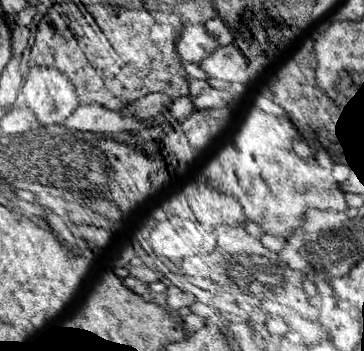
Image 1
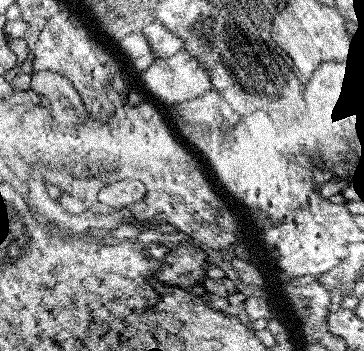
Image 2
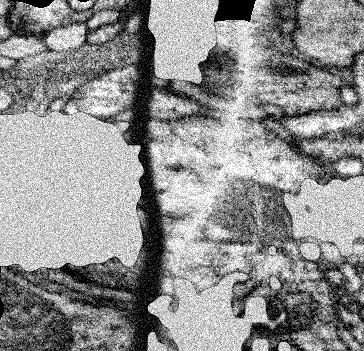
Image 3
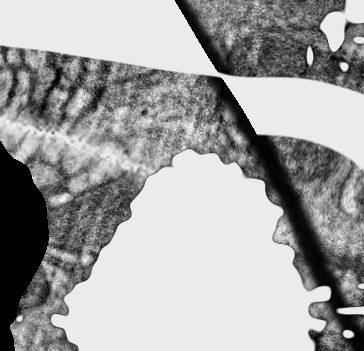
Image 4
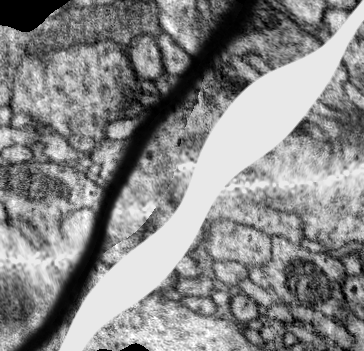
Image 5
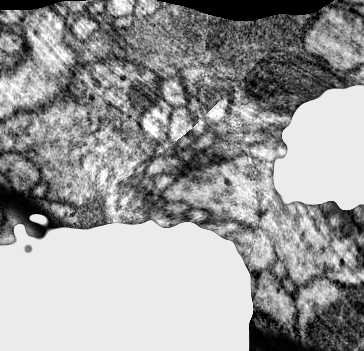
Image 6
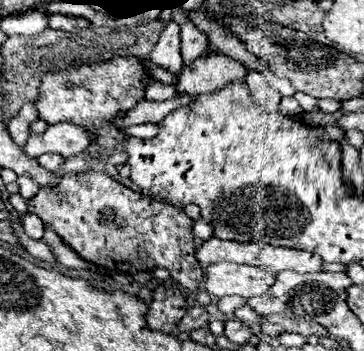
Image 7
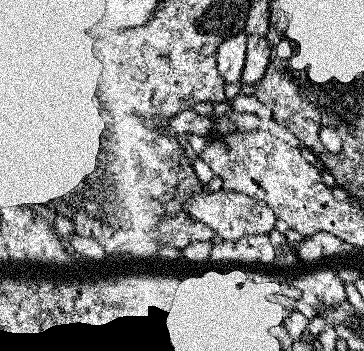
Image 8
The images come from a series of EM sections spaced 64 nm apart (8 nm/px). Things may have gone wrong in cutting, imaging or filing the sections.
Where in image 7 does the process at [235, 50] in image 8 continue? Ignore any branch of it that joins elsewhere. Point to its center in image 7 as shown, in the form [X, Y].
[167, 50]

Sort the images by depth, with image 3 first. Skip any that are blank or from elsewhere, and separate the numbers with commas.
3, 7, 5, 2, 1, 4, 6, 8

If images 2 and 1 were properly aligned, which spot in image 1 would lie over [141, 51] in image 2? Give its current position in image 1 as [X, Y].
[196, 37]

